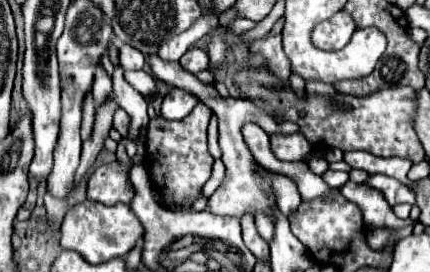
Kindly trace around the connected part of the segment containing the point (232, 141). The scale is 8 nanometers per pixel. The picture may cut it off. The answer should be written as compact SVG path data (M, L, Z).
M151 53L145 55L145 61L149 63L153 75L173 87L179 87L183 91L189 91L191 95L197 95L199 101L203 101L219 119L219 147L221 147L221 161L225 163L225 181L221 183L221 187L211 195L209 199L209 211L215 215L233 215L233 217L241 217L245 213L255 213L255 211L263 211L267 217L271 217L271 205L275 203L273 197L273 189L271 189L271 171L267 173L265 179L259 179L255 175L255 159L251 155L251 151L247 149L243 135L241 135L241 127L249 121L259 125L268 135L273 133L291 134L299 131L297 124L285 121L276 123L276 121L268 116L265 111L258 108L254 103L249 103L249 99L239 99L239 97L221 97L217 93L215 87L209 87L209 83L199 81L195 75L187 73L185 69L181 69L181 65L175 63L167 63L165 59L161 61L159 55Z

